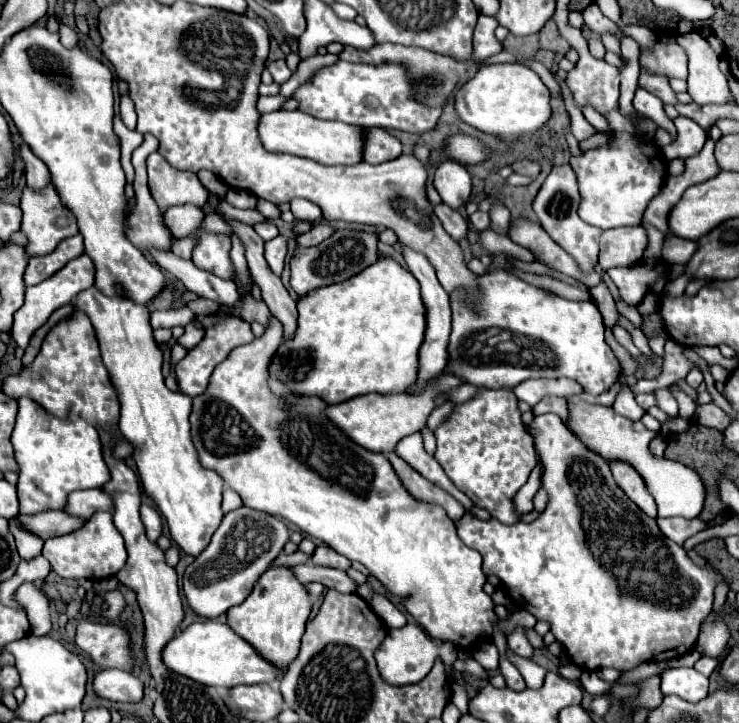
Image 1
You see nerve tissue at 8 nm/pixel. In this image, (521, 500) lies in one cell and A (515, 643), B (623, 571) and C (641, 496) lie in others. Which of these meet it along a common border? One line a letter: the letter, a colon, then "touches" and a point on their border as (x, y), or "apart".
A: apart
B: touches (540, 474)
C: apart

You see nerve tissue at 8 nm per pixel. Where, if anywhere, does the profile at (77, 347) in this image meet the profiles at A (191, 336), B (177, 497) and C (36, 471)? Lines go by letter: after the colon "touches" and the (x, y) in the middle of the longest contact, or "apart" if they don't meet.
A: apart
B: touches (102, 362)
C: touches (55, 414)

